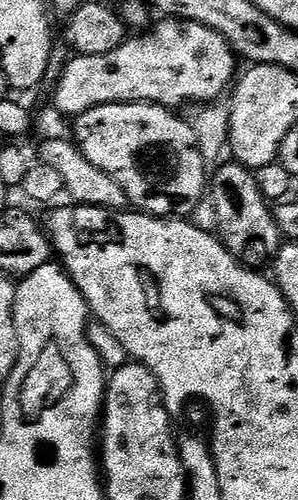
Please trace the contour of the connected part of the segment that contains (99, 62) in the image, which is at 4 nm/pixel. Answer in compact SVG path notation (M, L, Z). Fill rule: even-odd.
M163 19L160 22L160 25L152 24L150 26L151 33L145 34L144 37L133 38L134 36L132 36L105 55L72 56L68 60L66 68L63 69L63 74L54 82L56 111L64 113L68 119L74 119L93 107L112 103L163 105L165 108L175 111L180 108L178 105L187 105L190 101L197 101L196 103L218 102L222 98L219 96L223 92L226 94L232 88L237 77L235 50L220 33L201 23L178 19Z

